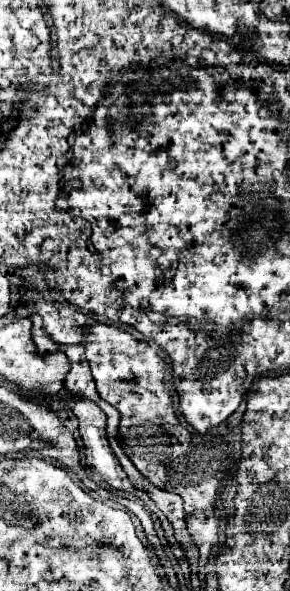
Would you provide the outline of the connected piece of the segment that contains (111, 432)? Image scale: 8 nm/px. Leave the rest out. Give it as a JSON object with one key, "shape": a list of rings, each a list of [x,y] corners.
{"shape":[[[97,395],[97,405],[107,413],[107,435],[109,435],[109,441],[111,441],[111,447],[115,449],[115,453],[117,453],[117,457],[119,457],[119,461],[127,461],[127,457],[125,457],[125,453],[123,453],[123,449],[119,447],[119,443],[117,443],[117,429],[119,429],[119,411],[113,407],[113,405],[109,405],[109,403],[105,403],[99,395]]]}

